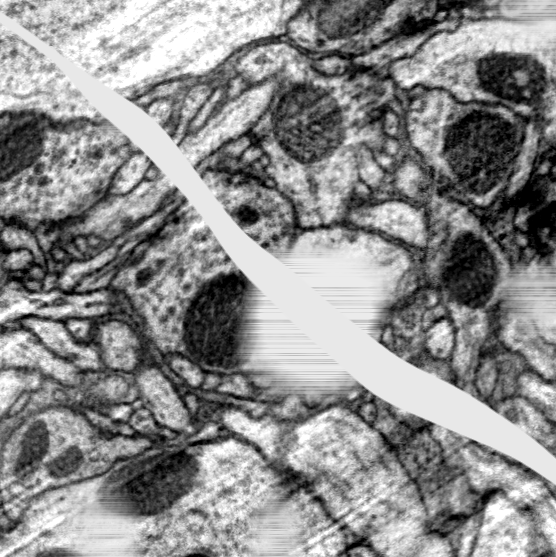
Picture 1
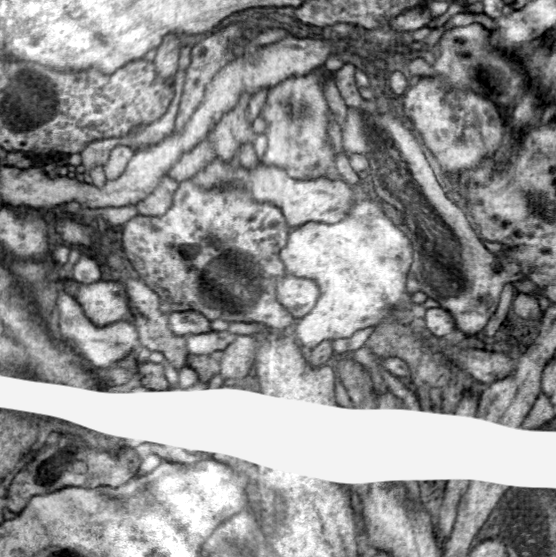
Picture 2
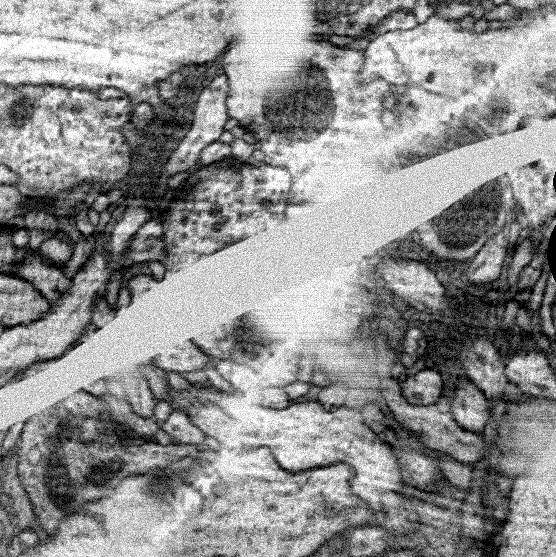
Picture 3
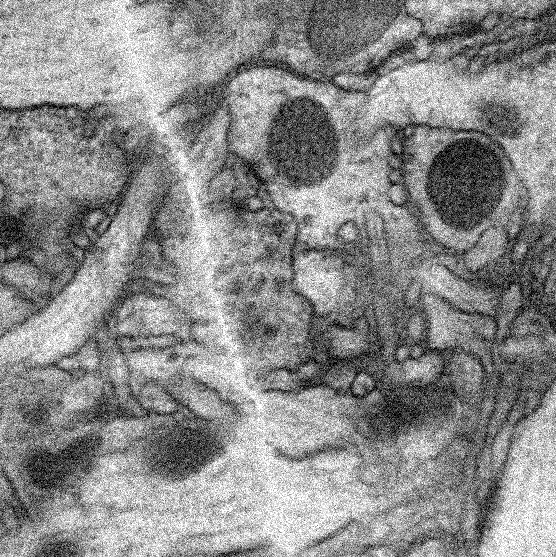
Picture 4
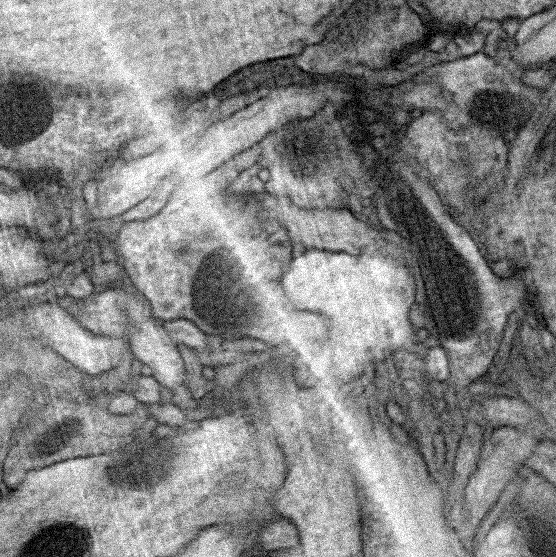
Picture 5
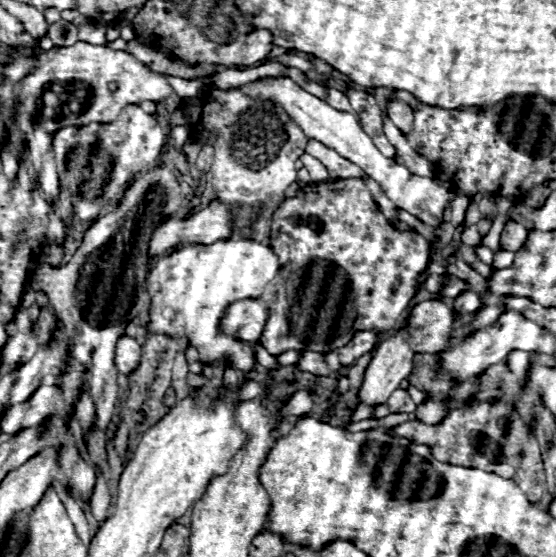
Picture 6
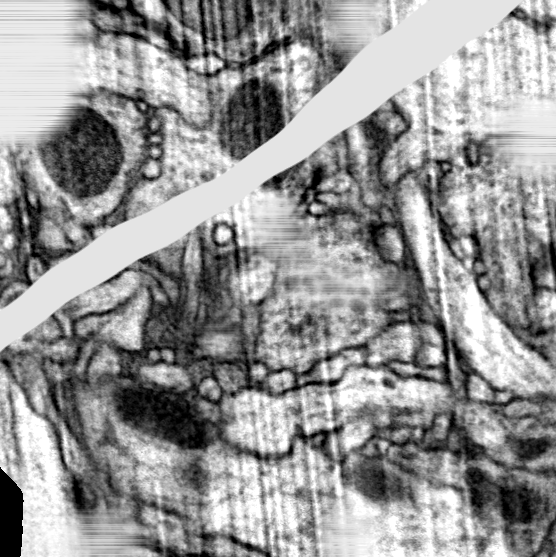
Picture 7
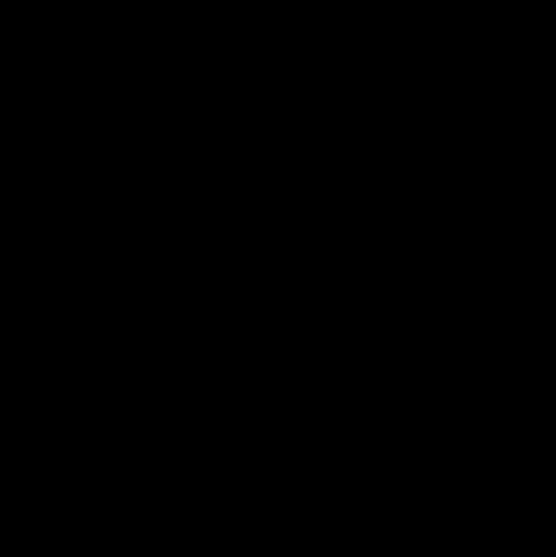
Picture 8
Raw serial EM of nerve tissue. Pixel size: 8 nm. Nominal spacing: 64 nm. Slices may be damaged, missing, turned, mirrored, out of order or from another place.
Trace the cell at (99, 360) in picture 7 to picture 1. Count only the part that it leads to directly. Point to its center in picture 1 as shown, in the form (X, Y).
(487, 373)

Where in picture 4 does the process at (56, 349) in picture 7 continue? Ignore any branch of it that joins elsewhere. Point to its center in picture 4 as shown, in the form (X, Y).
(528, 350)

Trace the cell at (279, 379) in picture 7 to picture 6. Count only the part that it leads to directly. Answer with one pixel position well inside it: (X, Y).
(312, 362)

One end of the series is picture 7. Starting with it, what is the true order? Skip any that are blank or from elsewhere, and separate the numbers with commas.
7, 4, 3, 1, 6, 5, 2

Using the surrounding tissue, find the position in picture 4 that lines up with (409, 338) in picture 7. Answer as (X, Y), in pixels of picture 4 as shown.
(152, 311)

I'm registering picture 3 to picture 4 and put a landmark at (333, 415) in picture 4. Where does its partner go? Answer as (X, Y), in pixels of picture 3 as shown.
(328, 428)

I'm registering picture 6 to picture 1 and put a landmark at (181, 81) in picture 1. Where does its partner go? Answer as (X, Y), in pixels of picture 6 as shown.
(384, 93)

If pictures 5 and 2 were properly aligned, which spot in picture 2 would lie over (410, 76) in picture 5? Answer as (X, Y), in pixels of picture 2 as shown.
(406, 43)

